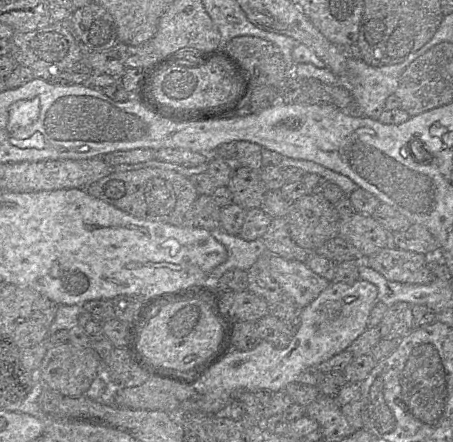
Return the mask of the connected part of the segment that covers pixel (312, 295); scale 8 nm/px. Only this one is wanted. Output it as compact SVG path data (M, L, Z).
M270 255L269 272L285 296L293 298L302 307L314 300L330 281L313 272L305 262Z

